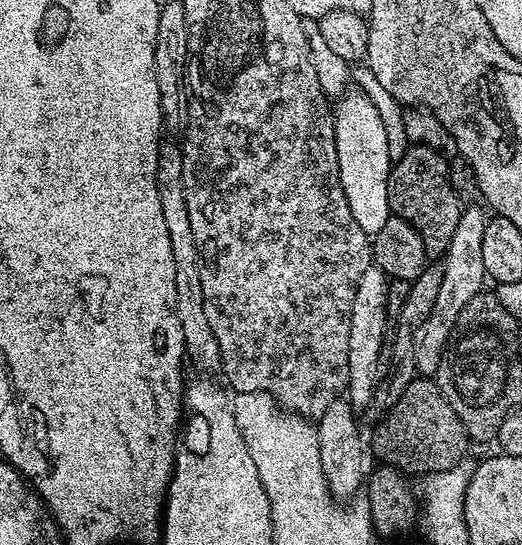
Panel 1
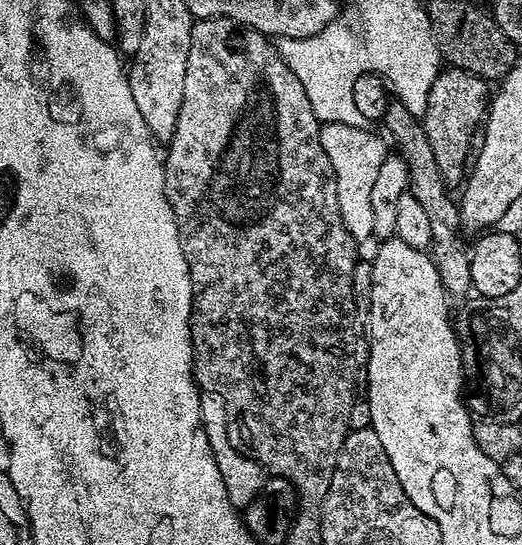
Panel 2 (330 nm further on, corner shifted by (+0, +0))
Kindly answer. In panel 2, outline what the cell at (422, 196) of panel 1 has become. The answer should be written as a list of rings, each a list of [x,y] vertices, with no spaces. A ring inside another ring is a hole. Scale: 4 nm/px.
[[[448,66],[440,71],[438,78],[434,78],[422,123],[426,138],[430,138],[430,150],[434,150],[434,158],[438,162],[438,174],[442,174],[445,185],[465,183],[469,171],[466,150],[470,150],[470,138],[481,127],[489,107],[490,84],[480,76]]]

